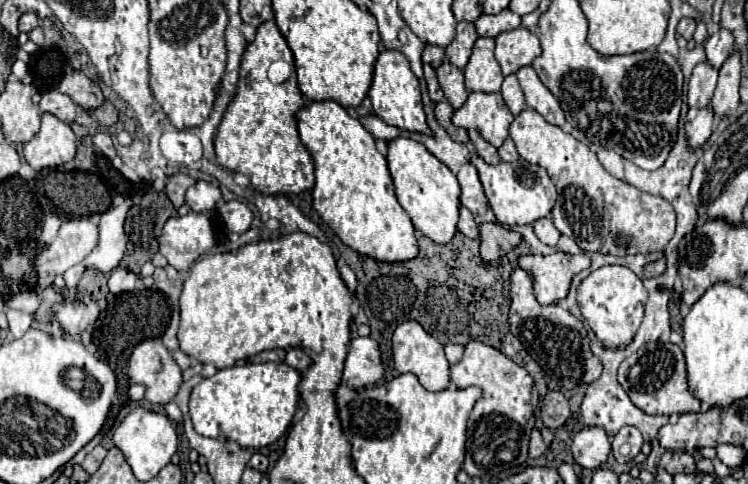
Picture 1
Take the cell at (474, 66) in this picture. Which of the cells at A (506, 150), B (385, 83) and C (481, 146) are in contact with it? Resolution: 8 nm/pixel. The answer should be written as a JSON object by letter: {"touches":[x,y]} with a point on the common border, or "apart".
{"A":"apart","B":"apart","C":"apart"}

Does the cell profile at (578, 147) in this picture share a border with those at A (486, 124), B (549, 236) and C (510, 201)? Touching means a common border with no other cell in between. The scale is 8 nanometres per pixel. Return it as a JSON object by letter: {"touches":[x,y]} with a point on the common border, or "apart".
{"A":{"touches":[509,125]},"B":{"touches":[554,224]},"C":{"touches":[549,178]}}

